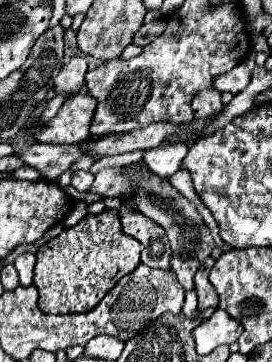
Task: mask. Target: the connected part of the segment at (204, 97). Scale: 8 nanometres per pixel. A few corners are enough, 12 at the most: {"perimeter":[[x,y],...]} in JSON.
{"perimeter":[[215,88],[199,90],[191,102],[195,118],[221,110]]}

